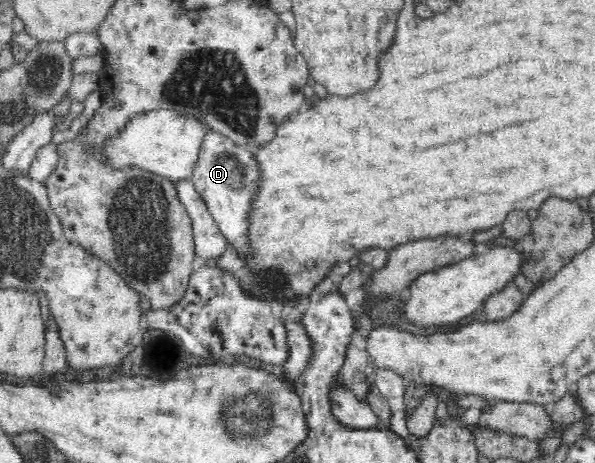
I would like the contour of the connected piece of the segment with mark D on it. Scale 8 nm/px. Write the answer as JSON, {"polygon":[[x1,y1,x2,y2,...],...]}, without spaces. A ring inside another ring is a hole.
{"polygon":[[209,130,189,179,229,248,234,250,241,262,249,262,255,258,249,232,252,226,253,202,257,201,257,194,260,194,261,178,263,173,254,149]]}

